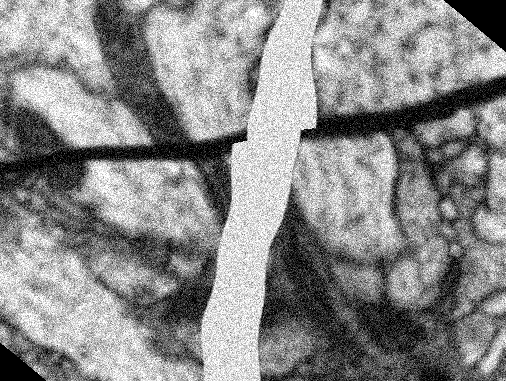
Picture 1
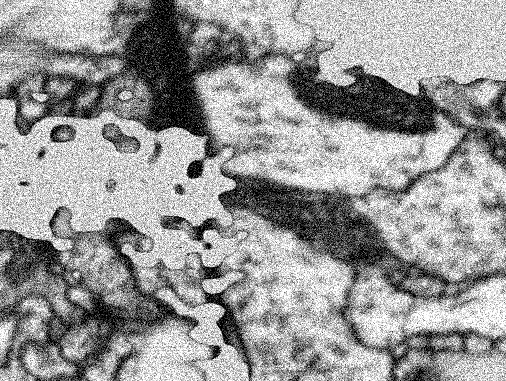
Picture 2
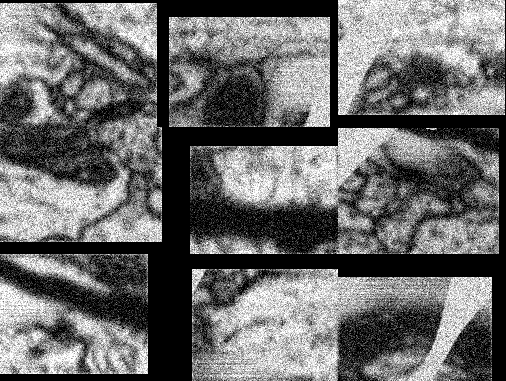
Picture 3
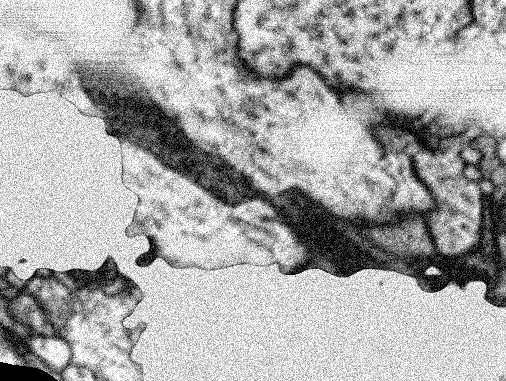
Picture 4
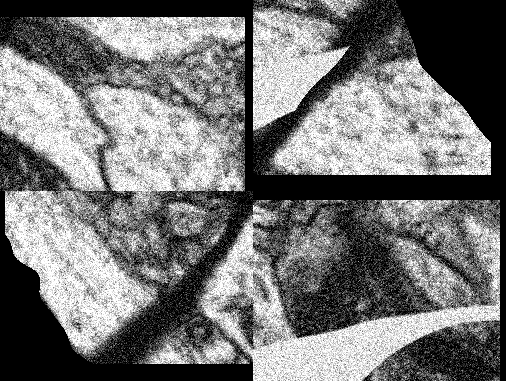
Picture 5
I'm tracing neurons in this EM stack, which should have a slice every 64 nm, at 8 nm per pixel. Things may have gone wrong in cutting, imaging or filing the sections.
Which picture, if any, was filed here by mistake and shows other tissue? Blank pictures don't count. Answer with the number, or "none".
none

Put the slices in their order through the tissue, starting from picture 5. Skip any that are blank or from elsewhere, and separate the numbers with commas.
5, 3, 2, 4, 1

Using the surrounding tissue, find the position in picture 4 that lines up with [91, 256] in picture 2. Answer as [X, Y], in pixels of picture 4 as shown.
[444, 187]

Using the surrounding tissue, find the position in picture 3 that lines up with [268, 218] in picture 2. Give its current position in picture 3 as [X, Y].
[94, 274]

